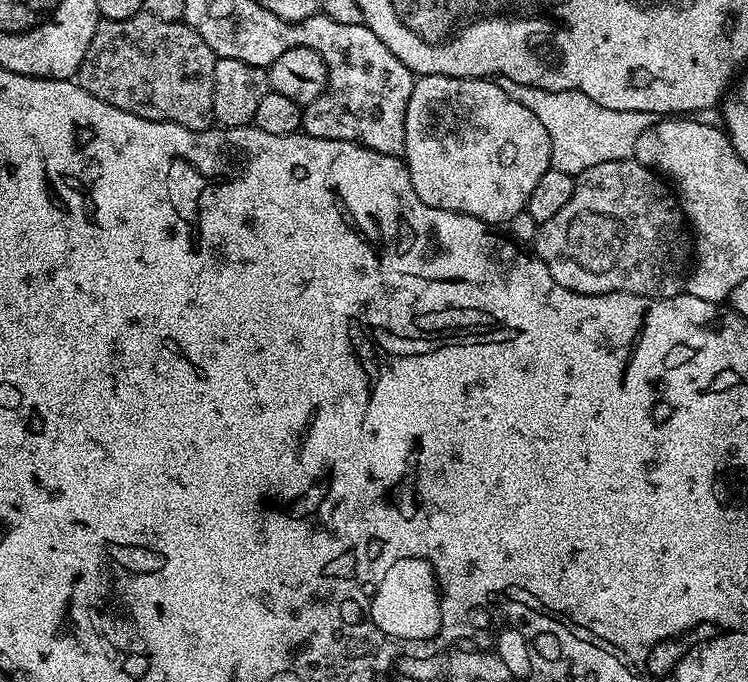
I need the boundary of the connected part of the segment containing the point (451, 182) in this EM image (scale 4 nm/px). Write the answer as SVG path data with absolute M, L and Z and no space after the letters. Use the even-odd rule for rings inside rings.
M421 76L413 83L410 106L406 106L406 146L402 159L408 166L414 194L418 194L418 198L422 198L426 206L461 212L493 226L504 226L510 218L514 218L514 214L527 209L530 193L538 183L538 178L542 178L542 174L546 174L552 167L552 147L550 134L546 134L546 126L542 126L542 122L538 122L538 118L534 118L534 114L530 114L526 106L514 102L514 98L510 98L510 94L506 94L506 90L502 90L495 79L478 76Z

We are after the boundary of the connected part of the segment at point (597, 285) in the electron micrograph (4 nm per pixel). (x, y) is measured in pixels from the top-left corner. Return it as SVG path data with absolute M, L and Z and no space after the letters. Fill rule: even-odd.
M634 158L611 160L598 162L598 166L590 166L590 170L576 177L570 202L554 218L537 227L534 252L548 267L554 282L571 292L595 296L625 292L661 300L685 291L690 271L690 232L679 199L653 169Z

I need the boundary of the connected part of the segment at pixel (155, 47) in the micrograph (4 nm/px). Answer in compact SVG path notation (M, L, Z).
M141 10L130 18L101 19L86 50L86 58L82 58L78 83L90 94L94 94L94 98L102 98L102 102L118 106L118 110L126 110L138 118L177 124L195 132L206 132L214 124L212 95L217 59L216 52L206 46L203 38L189 24L179 20L163 20L147 10Z

